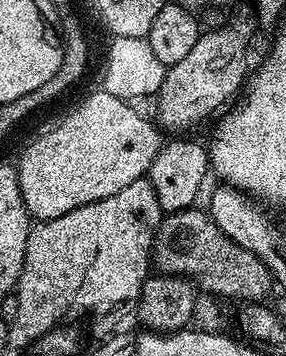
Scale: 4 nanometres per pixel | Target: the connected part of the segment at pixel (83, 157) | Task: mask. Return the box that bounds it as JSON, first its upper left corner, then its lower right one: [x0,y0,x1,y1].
[16,90,164,221]

